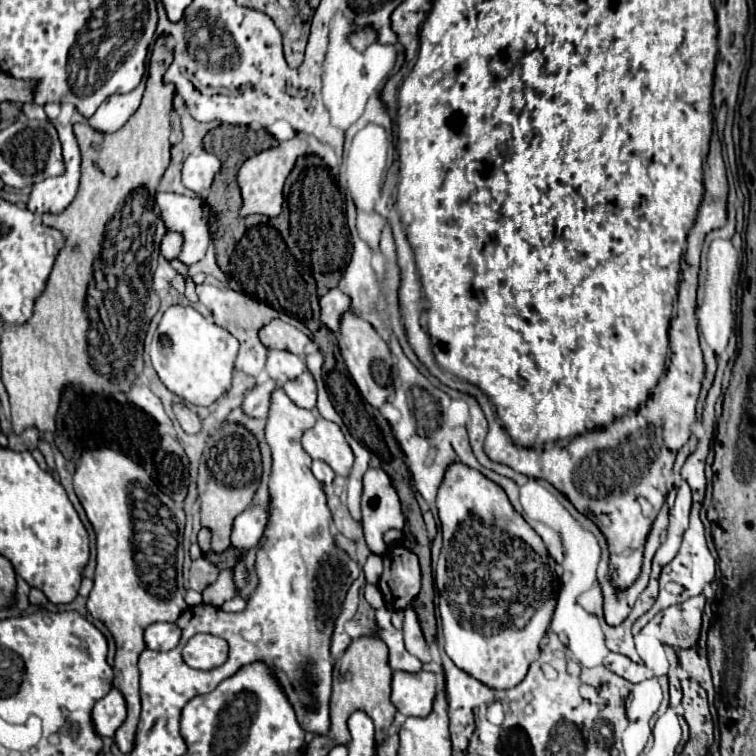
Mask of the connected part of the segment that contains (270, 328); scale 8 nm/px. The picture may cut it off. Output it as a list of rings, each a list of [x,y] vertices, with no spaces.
[[[271,320],[267,326],[263,326],[263,330],[259,332],[259,338],[267,348],[289,350],[297,356],[303,356],[307,344],[311,342],[307,334],[303,334],[301,330],[297,330],[295,326],[283,320]]]

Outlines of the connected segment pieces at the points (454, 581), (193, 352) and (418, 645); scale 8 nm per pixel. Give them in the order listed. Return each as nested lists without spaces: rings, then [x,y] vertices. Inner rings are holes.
[[[455,460],[447,466],[445,470],[445,478],[439,486],[437,492],[437,510],[439,510],[439,520],[441,520],[441,530],[443,530],[443,548],[441,548],[441,556],[437,562],[437,576],[435,576],[435,586],[439,590],[439,614],[441,614],[441,622],[443,622],[443,634],[445,634],[445,650],[447,656],[455,662],[457,668],[461,668],[463,672],[467,672],[469,676],[473,676],[475,680],[483,682],[485,686],[493,688],[493,690],[509,690],[515,688],[527,674],[529,664],[539,656],[539,642],[543,640],[549,622],[551,622],[551,614],[555,610],[555,562],[551,556],[547,556],[545,552],[545,544],[543,540],[537,536],[537,532],[521,518],[521,514],[517,514],[507,498],[507,494],[503,492],[501,486],[497,486],[495,482],[491,482],[489,478],[485,478],[479,470],[469,468],[467,464]]]
[[[171,306],[165,310],[157,332],[151,344],[151,362],[167,390],[193,406],[211,406],[231,390],[239,342],[227,330],[209,322],[191,306]],[[161,336],[169,338],[169,348],[161,346]]]
[[[405,610],[405,624],[403,624],[403,636],[405,636],[405,648],[409,654],[417,656],[421,662],[429,662],[431,656],[429,656],[429,648],[425,644],[425,638],[423,638],[423,632],[419,628],[419,622],[417,622],[417,616],[411,610]]]

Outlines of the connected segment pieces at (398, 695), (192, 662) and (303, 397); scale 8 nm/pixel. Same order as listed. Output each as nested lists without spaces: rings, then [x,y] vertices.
[[[421,670],[419,674],[393,672],[391,700],[395,708],[413,718],[425,718],[433,710],[433,702],[439,690],[439,680],[433,672]]]
[[[197,634],[183,648],[183,660],[191,668],[199,670],[215,668],[227,660],[227,642],[211,634]]]
[[[305,370],[301,376],[289,380],[283,390],[287,392],[287,396],[301,408],[315,408],[315,402],[317,402],[317,386],[315,386],[315,380],[313,380],[313,374],[309,370]]]

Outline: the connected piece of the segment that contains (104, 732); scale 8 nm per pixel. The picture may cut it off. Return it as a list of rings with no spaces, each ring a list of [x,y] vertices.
[[[113,688],[107,696],[103,696],[95,708],[93,708],[93,728],[95,732],[103,736],[113,736],[115,730],[125,720],[125,700],[123,694]]]

